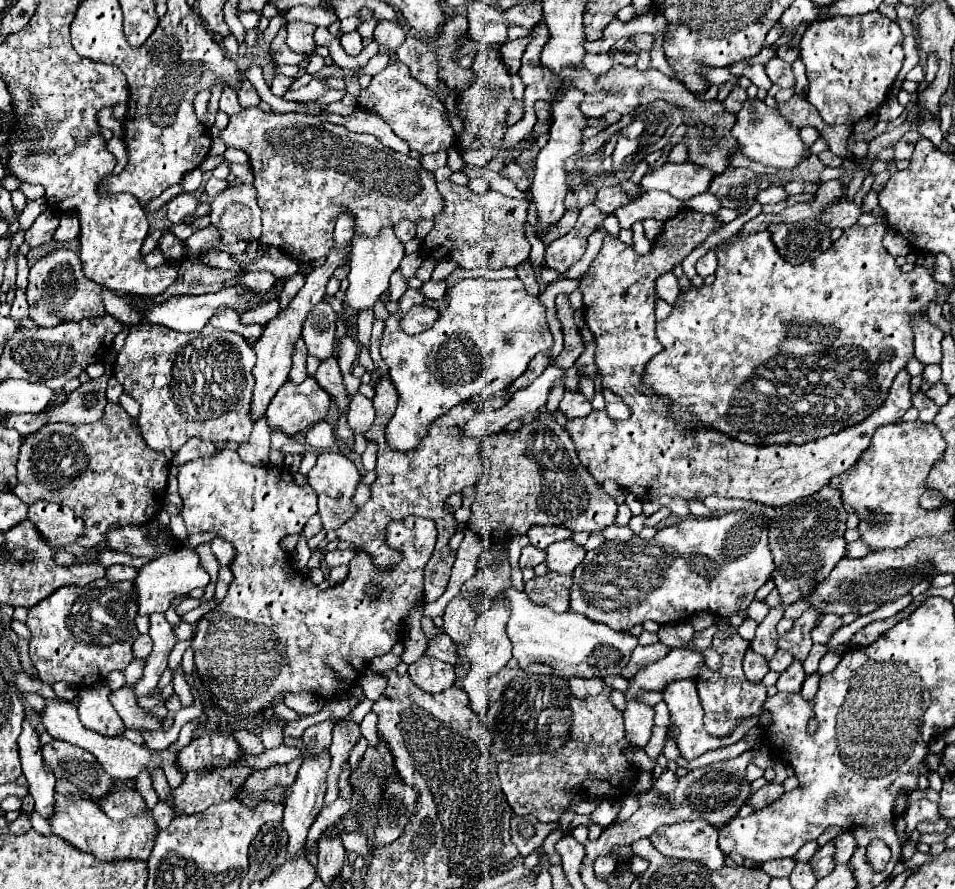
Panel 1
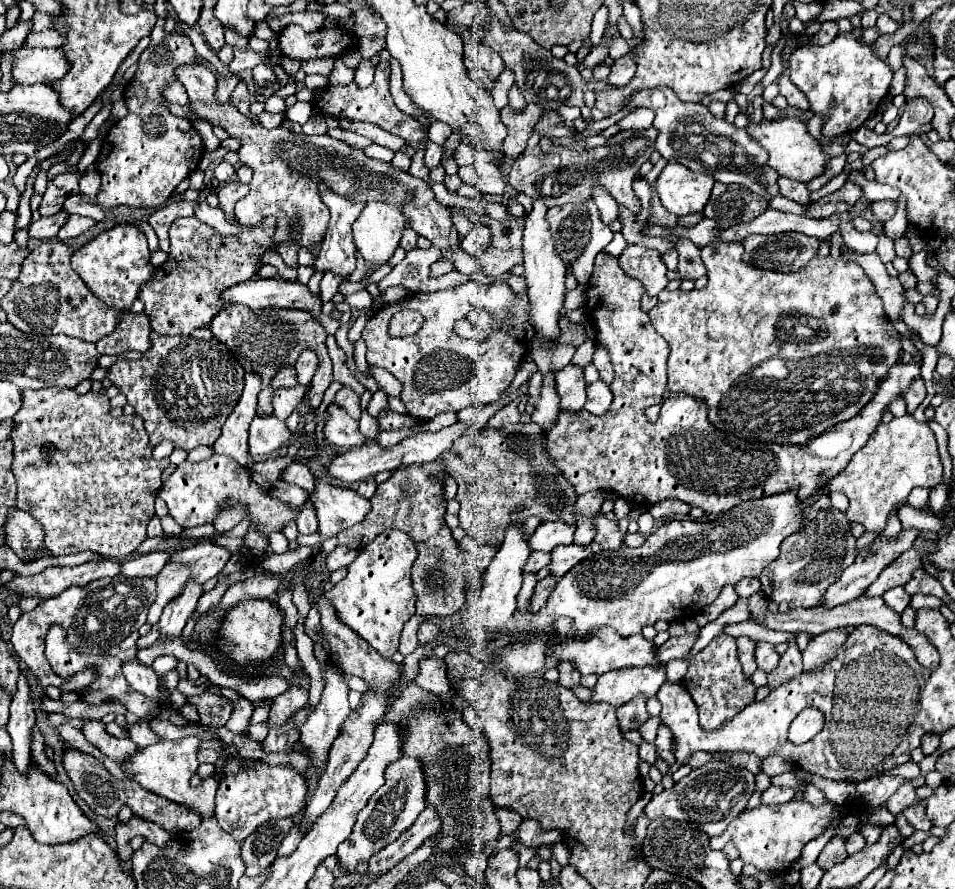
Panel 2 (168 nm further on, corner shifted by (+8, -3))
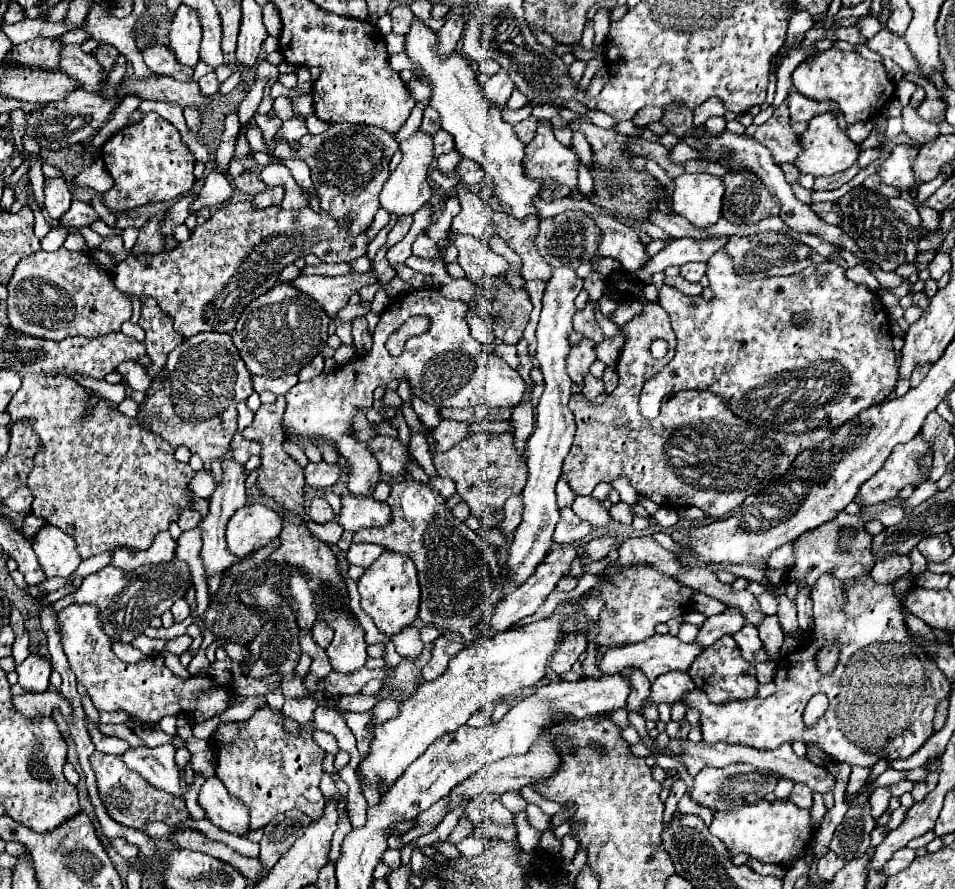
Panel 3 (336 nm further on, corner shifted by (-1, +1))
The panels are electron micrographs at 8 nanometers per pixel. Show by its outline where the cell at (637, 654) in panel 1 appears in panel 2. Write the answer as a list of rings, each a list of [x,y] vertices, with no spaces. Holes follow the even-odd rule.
[[[683,634],[677,638],[669,638],[661,648],[659,648],[659,658],[663,660],[663,664],[667,664],[669,660],[681,660],[687,658],[691,648],[695,646],[699,634]]]

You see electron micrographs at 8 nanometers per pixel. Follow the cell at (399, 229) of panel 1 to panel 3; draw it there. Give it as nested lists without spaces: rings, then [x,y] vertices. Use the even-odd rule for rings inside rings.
[[[424,232],[416,236],[414,244],[412,244],[412,254],[414,256],[422,256],[422,258],[434,258],[438,254],[438,246],[434,240],[430,240]]]

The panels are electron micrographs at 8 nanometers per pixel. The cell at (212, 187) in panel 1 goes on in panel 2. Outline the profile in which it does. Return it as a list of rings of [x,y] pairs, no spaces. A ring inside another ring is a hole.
[[[179,200],[158,208],[149,216],[147,222],[151,224],[151,228],[155,230],[155,234],[159,236],[159,248],[163,252],[167,252],[167,248],[169,248],[169,244],[167,244],[167,228],[177,218],[192,216],[198,203],[198,200],[194,200],[193,202]]]

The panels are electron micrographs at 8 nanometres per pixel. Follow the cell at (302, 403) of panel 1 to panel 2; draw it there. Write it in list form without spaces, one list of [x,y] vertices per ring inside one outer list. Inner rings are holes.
[[[257,416],[249,428],[249,454],[253,458],[267,456],[279,450],[289,440],[291,432],[287,430],[285,422],[277,420],[275,416],[263,416],[263,418]]]

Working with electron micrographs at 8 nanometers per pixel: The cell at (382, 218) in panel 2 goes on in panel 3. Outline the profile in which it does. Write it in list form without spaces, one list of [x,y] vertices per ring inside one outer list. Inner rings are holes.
[[[418,130],[410,140],[400,144],[400,150],[402,150],[402,162],[390,174],[390,178],[386,180],[386,184],[380,192],[380,206],[390,216],[396,216],[396,220],[402,220],[404,216],[414,216],[430,200],[428,166],[434,158],[434,144],[432,144],[432,138],[428,134]]]

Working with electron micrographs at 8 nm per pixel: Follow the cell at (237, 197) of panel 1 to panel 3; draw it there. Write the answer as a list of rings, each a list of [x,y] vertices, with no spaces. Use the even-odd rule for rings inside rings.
[[[244,170],[244,174],[234,178],[234,188],[242,194],[258,194],[266,188],[266,184],[258,178],[258,174],[252,174],[250,170]]]

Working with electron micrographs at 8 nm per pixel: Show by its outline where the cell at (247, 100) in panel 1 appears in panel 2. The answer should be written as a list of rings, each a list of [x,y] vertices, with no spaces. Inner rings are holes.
[[[219,76],[217,78],[217,90],[215,90],[215,98],[219,102],[229,102],[229,96],[231,92],[235,90],[235,86],[239,84],[239,78],[237,76]]]

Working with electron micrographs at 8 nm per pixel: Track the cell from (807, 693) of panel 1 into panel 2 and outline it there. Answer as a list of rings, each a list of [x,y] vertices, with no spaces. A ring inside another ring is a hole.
[[[845,626],[829,630],[819,636],[813,636],[813,640],[809,640],[807,648],[801,652],[805,670],[821,668],[827,660],[831,660],[831,656],[835,656],[835,648],[839,648],[839,644],[843,644],[845,638],[847,638]]]

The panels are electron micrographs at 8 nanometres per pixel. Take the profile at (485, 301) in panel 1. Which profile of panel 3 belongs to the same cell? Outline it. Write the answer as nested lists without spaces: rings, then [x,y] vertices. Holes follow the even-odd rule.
[[[434,288],[412,290],[408,296],[390,302],[388,308],[382,312],[380,322],[372,334],[374,340],[372,350],[364,358],[356,358],[344,366],[338,366],[330,374],[316,376],[314,380],[298,382],[288,390],[284,430],[296,432],[304,438],[312,438],[314,442],[316,436],[326,436],[334,440],[336,450],[350,462],[350,480],[348,480],[350,492],[356,496],[364,496],[380,480],[380,468],[370,450],[364,444],[358,444],[350,438],[352,432],[350,420],[356,414],[356,410],[368,408],[368,404],[374,400],[372,398],[374,388],[386,384],[386,380],[398,380],[398,378],[408,380],[412,392],[436,408],[518,406],[526,390],[524,380],[512,366],[500,360],[500,356],[488,352],[484,344],[480,344],[470,336],[466,312],[468,312],[466,302],[444,298]],[[414,314],[430,316],[432,328],[420,336],[408,338],[402,354],[392,356],[384,344],[388,342],[390,334],[396,332],[404,324],[404,320]]]

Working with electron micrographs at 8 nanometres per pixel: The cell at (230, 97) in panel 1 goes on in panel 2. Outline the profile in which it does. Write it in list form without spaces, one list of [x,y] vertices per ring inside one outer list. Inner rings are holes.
[[[183,64],[175,68],[175,78],[185,86],[189,100],[215,100],[215,74],[203,64]]]

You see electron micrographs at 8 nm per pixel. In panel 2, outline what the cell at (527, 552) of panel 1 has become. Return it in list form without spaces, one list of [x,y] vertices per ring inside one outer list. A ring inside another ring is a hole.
[[[533,552],[525,564],[525,572],[539,572],[541,568],[549,566],[551,562],[551,554],[547,552]]]

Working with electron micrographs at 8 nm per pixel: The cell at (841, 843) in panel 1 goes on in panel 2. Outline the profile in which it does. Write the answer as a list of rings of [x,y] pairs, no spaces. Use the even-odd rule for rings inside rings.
[[[853,832],[853,834],[849,836],[849,840],[847,840],[847,852],[849,852],[849,854],[855,854],[855,852],[859,852],[863,846],[865,846],[863,834],[861,834],[861,832]]]

